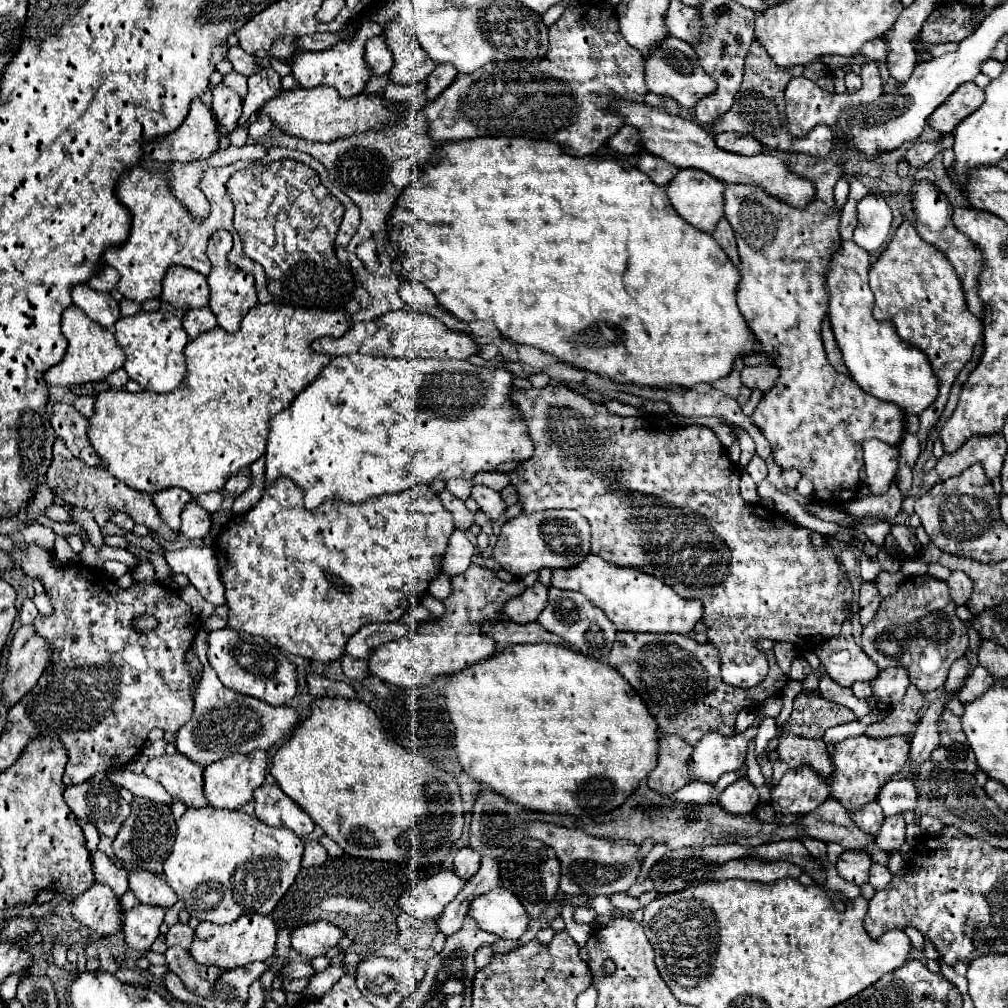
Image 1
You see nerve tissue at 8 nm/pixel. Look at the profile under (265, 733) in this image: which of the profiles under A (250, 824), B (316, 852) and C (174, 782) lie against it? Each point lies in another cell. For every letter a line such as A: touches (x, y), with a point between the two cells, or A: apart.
A: apart
B: apart
C: touches (191, 759)

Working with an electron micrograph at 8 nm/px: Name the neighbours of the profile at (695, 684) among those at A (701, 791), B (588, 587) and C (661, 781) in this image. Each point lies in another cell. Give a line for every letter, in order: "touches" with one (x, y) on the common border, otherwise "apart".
A: apart
B: touches (653, 632)
C: touches (680, 737)

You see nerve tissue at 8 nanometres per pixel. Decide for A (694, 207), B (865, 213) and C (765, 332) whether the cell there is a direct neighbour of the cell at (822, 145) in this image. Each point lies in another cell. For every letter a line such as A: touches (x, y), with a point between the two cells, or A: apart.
A: apart
B: apart
C: touches (807, 153)

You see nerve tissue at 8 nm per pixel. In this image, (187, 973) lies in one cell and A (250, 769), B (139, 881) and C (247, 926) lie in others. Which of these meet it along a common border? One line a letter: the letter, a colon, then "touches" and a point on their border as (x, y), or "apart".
A: apart
B: apart
C: touches (201, 963)

